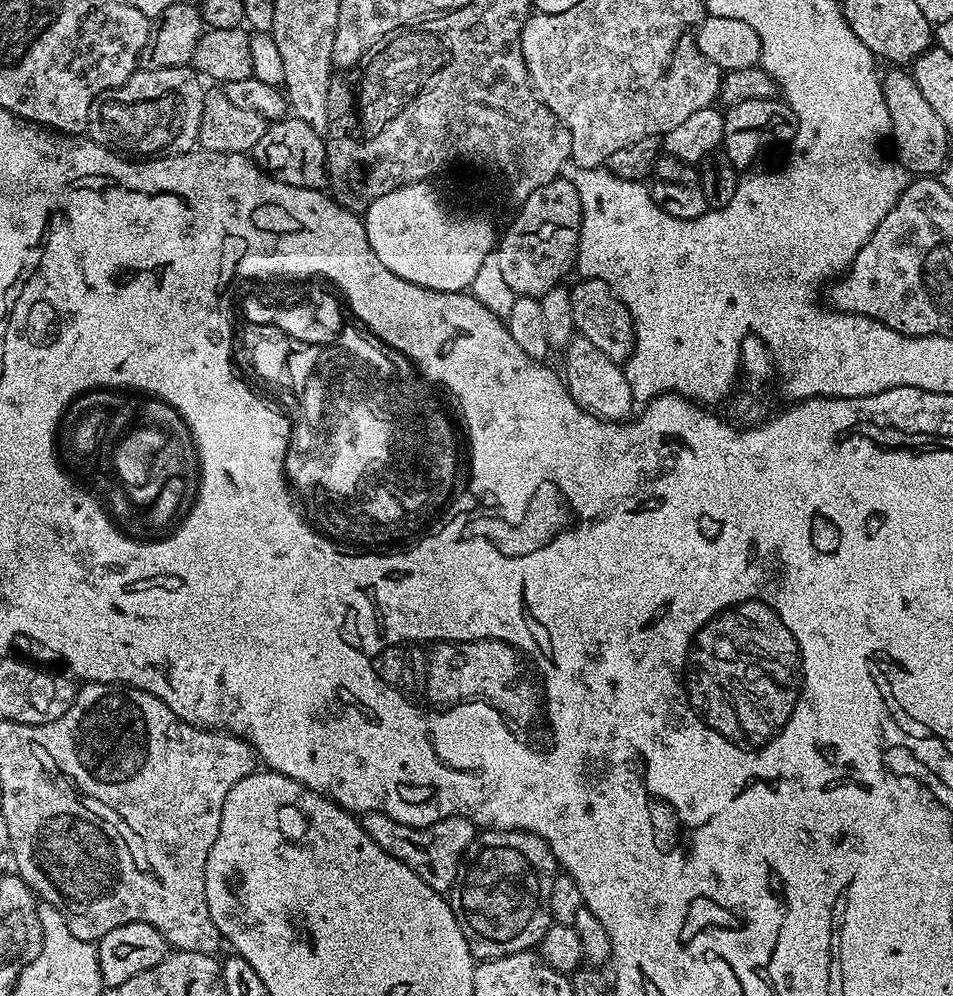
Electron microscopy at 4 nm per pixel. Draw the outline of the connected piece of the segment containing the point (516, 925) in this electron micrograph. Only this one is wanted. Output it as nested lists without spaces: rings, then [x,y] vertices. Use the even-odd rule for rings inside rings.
[[[484,830],[465,855],[452,884],[452,913],[470,946],[473,961],[535,949],[553,924],[550,886],[558,875],[552,847],[533,832]]]

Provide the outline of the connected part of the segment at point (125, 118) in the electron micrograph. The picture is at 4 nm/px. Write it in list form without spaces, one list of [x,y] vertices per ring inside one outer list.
[[[191,67],[138,70],[122,86],[105,88],[94,102],[90,102],[87,135],[104,148],[128,158],[155,158],[180,156],[191,152],[198,144],[198,126],[202,122],[202,106],[206,88],[200,85],[201,77]]]

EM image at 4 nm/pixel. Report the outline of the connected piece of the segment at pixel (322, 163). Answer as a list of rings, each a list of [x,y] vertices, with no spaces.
[[[285,118],[269,123],[250,155],[258,167],[267,171],[269,176],[299,188],[329,187],[328,159],[324,149],[325,137],[307,125],[306,122],[295,118]]]

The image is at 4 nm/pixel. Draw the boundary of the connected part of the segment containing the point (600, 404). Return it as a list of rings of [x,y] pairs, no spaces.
[[[576,334],[562,357],[564,357],[562,376],[568,385],[568,393],[579,408],[586,409],[591,416],[599,416],[601,420],[623,422],[633,415],[632,391],[624,377],[623,367],[606,358],[606,354],[602,354],[602,350],[594,346],[594,342]]]

